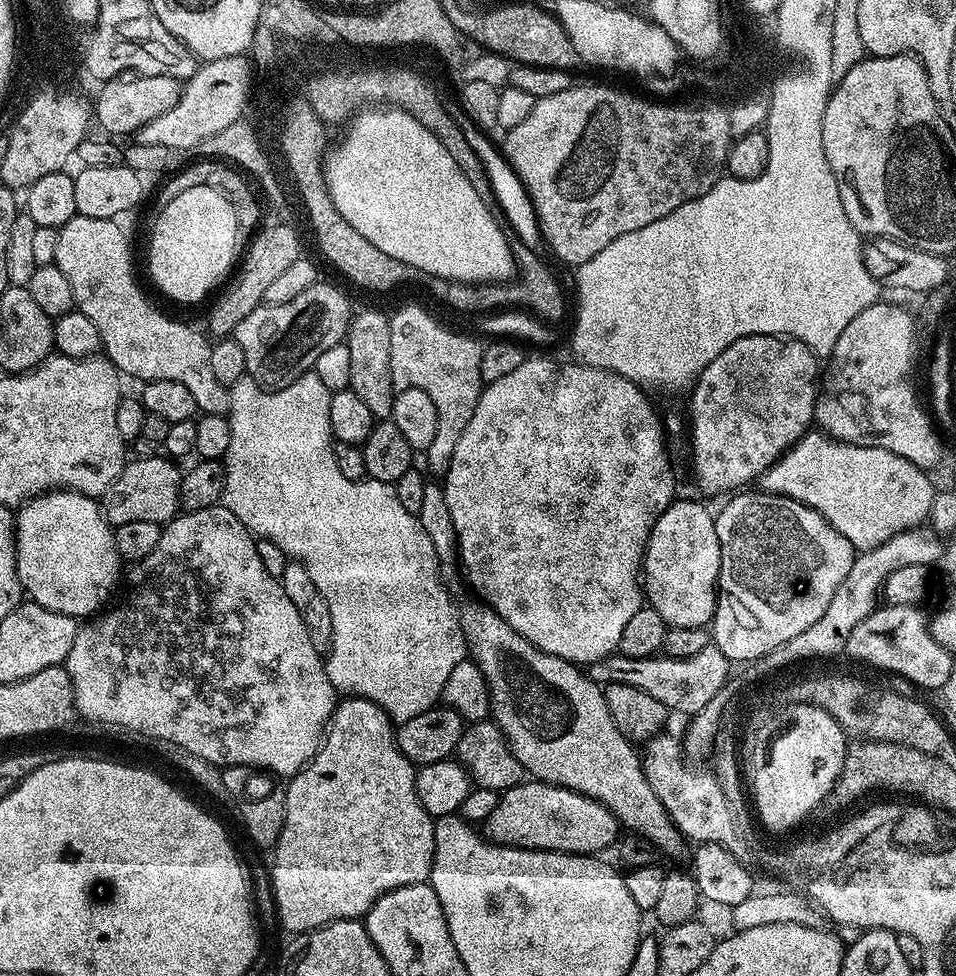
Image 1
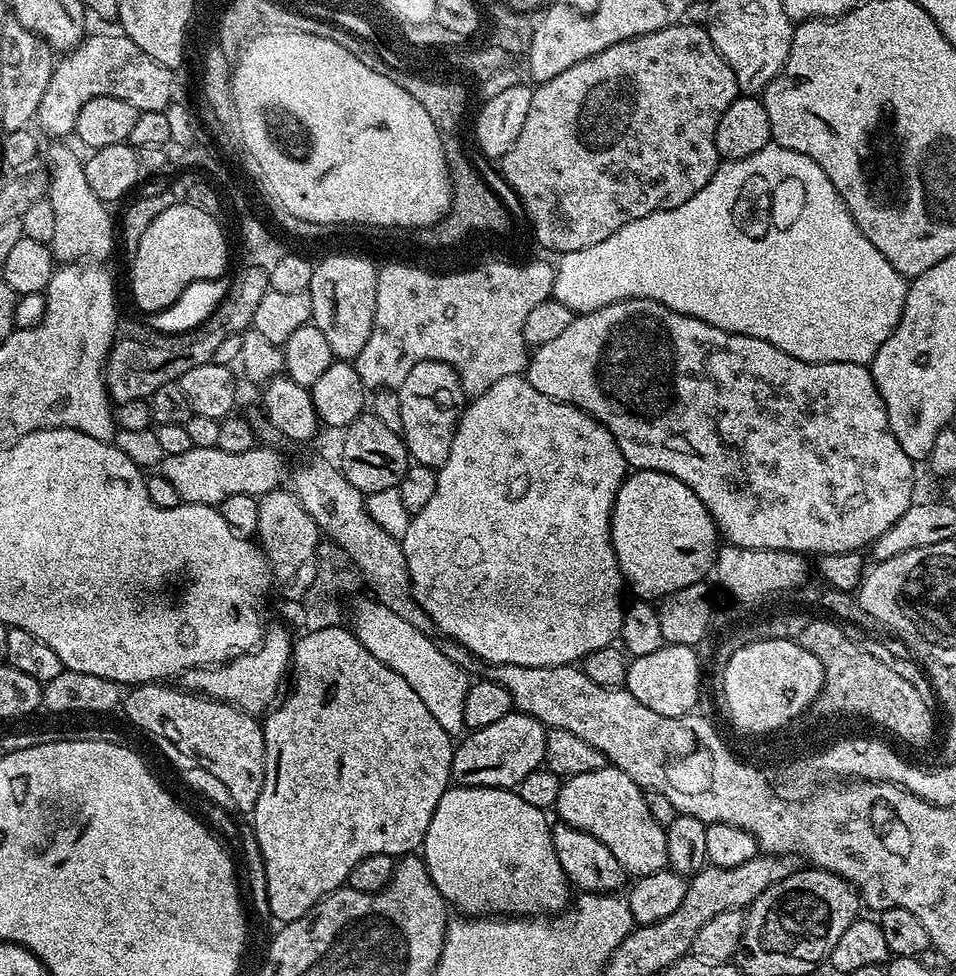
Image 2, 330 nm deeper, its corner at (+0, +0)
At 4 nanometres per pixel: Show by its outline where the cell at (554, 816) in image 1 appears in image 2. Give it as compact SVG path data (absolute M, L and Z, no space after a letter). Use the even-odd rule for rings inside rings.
M611 766L602 770L590 770L586 774L567 777L561 783L554 812L560 815L557 817L563 823L582 830L586 834L594 834L594 838L598 838L598 842L606 842L610 854L614 854L614 858L618 858L618 862L622 862L624 871L629 877L645 876L665 871L668 868L668 855L666 854L664 828L658 822L654 822L654 817L650 815L644 793L645 789L639 788L634 781L626 778L626 774L622 774L622 770Z

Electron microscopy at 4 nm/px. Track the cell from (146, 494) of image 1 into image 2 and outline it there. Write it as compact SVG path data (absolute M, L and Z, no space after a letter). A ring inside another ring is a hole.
M257 446L243 454L230 454L221 448L191 448L186 454L165 456L158 469L178 490L185 504L211 504L218 506L234 494L250 494L257 498L281 487L280 475L284 472L284 460L272 448Z

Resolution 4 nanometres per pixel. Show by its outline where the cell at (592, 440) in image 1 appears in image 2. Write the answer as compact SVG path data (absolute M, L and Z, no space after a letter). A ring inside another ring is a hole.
M523 375L502 378L502 382L494 382L486 394L475 397L461 411L454 442L450 446L450 458L446 458L444 465L437 471L438 486L434 486L430 502L426 502L425 508L415 512L409 519L408 529L402 537L412 583L412 597L428 615L431 627L437 628L441 637L456 641L472 653L477 661L484 663L485 660L488 666L575 665L583 661L586 654L602 650L602 646L613 643L619 637L622 626L626 585L612 545L612 507L628 471L628 463L622 458L622 450L618 450L618 442L614 442L614 434L610 434L602 422L580 408L546 398L546 394L538 394L538 390L534 390L534 386L530 386Z

